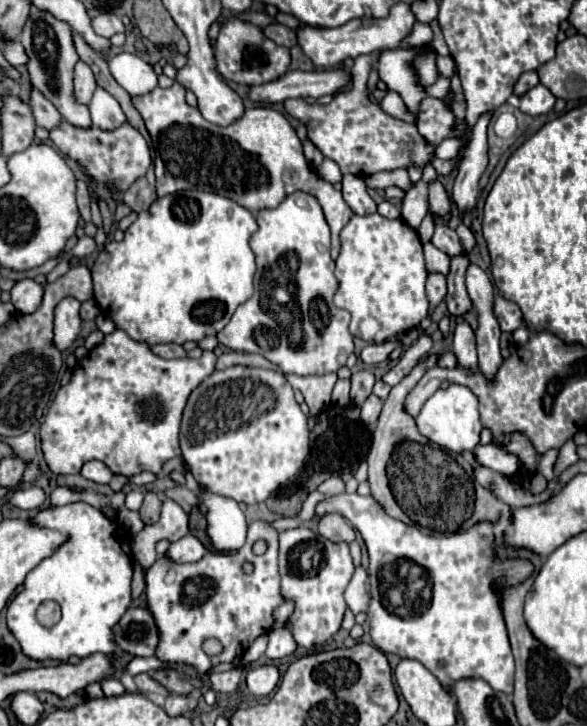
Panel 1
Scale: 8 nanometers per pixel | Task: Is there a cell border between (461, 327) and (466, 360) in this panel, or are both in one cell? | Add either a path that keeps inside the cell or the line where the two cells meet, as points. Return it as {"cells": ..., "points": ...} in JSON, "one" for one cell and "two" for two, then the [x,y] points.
{"cells":"one","points":[[463,344]]}

